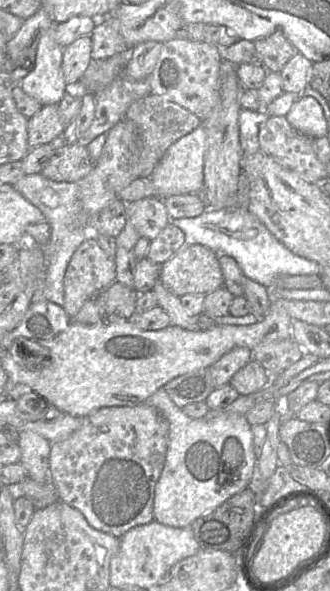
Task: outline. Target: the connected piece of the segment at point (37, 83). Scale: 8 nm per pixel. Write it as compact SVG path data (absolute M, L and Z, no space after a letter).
M52 27L46 30L39 38L33 69L19 83L42 106L58 104L66 92L62 72L64 48L55 41Z

